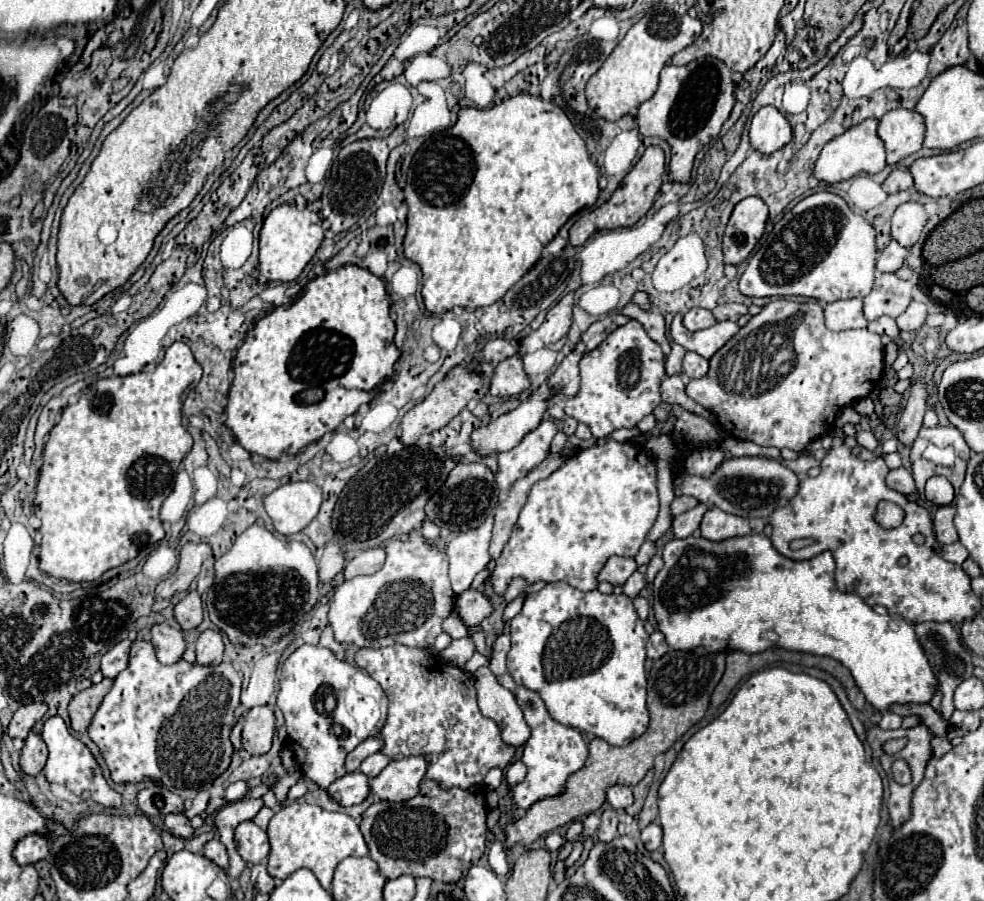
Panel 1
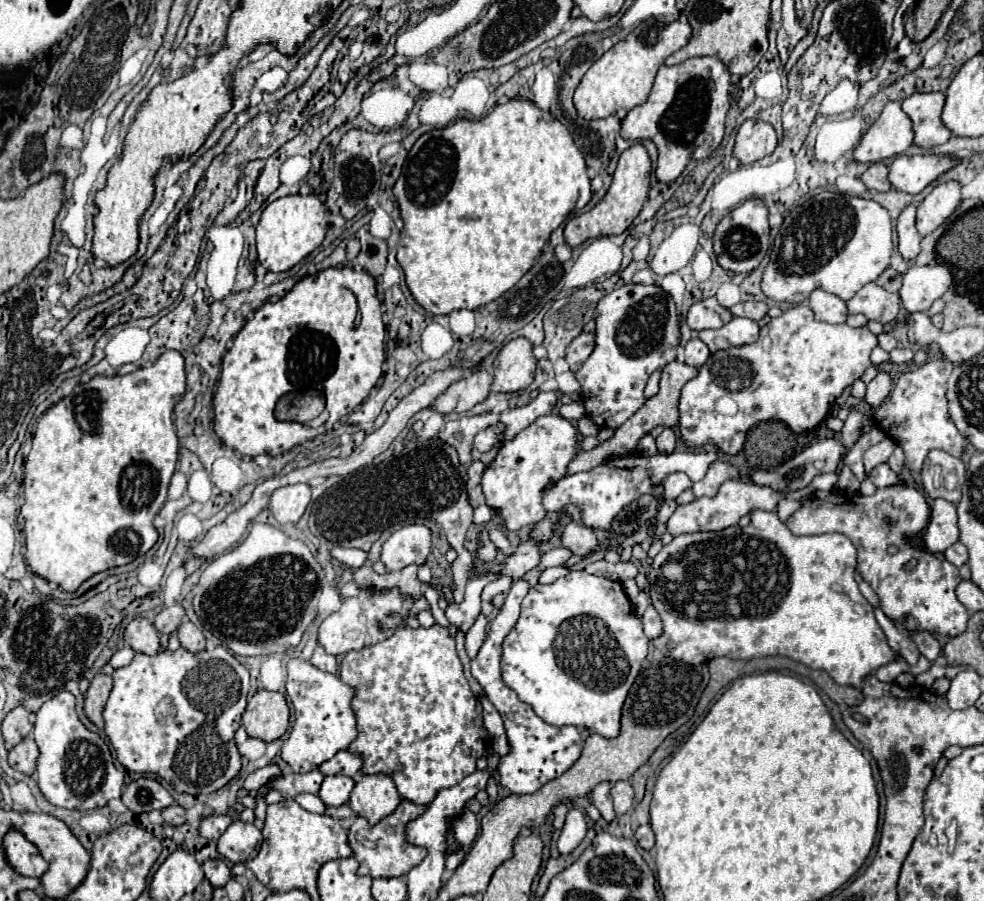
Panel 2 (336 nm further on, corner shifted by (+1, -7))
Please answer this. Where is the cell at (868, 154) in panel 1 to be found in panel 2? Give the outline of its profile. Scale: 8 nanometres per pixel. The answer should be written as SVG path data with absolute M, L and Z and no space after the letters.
M888 103L856 145L854 161L878 163L902 155L912 145L912 137L912 121L900 109L900 103Z

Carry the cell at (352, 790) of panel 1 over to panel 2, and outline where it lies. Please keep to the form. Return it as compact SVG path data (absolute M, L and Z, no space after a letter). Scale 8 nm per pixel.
M332 775L332 777L324 779L318 795L320 795L320 799L326 805L338 807L338 805L348 803L352 787L354 787L354 781L350 777L346 777L346 775Z

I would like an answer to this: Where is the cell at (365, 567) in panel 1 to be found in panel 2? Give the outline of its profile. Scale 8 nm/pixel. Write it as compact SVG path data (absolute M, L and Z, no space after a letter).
M406 525L400 531L392 533L380 553L380 561L388 571L404 569L406 565L416 563L420 569L420 581L430 579L430 569L426 557L430 553L430 529L424 525Z

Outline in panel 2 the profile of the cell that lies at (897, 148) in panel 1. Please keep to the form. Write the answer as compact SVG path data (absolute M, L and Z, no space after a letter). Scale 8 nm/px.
M916 93L902 101L902 111L912 119L916 147L930 149L952 137L940 119L944 99L944 93Z

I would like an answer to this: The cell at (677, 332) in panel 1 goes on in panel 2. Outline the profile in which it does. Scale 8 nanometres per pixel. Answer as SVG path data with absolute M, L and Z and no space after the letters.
M734 317L730 323L726 323L720 329L700 331L698 337L708 345L708 349L712 353L716 353L716 351L722 351L728 347L754 343L758 339L758 323L752 319Z

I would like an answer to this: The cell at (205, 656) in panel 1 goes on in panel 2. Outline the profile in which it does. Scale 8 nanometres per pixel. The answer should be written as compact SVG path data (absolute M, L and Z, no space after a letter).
M184 621L178 627L178 639L180 639L182 647L192 651L192 653L200 653L200 651L206 649L206 639L204 639L202 631L194 623L190 623L190 621Z

